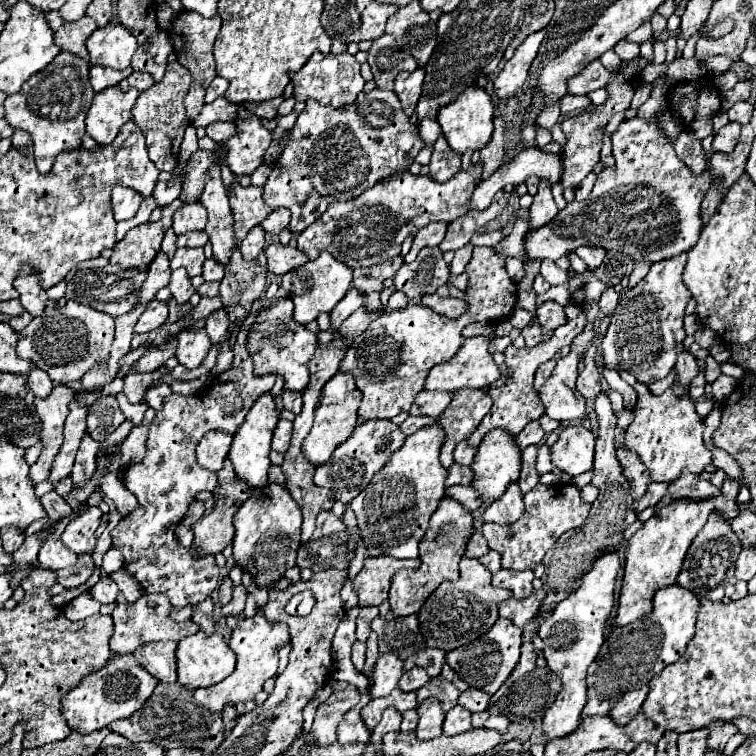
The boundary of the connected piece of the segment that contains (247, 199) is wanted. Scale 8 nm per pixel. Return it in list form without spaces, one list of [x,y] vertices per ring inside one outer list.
[[[239,182],[229,188],[229,204],[233,210],[233,232],[241,242],[247,232],[265,220],[271,208],[261,198],[263,190],[259,186],[241,186]]]

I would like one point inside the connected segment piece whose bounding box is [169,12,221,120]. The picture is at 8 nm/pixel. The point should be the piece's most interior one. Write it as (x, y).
(192, 36)

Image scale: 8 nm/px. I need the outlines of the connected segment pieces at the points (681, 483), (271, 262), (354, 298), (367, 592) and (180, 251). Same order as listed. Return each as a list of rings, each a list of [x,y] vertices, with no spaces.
[[[683,470],[681,476],[669,484],[669,490],[667,490],[665,498],[657,504],[657,508],[661,508],[663,504],[667,504],[675,498],[693,498],[693,500],[715,498],[721,502],[721,492],[717,486],[713,486],[709,480],[701,478],[699,474],[691,474],[691,472]]]
[[[283,244],[267,246],[265,256],[267,256],[267,268],[273,274],[285,274],[285,272],[309,262],[309,258],[305,254],[301,254],[299,248],[283,246]]]
[[[351,288],[345,296],[343,296],[343,300],[339,300],[337,302],[337,306],[333,308],[333,312],[331,312],[331,322],[333,322],[333,330],[337,330],[339,328],[339,324],[349,316],[349,314],[353,314],[359,306],[363,306],[363,300],[365,296],[363,296],[363,292],[361,290],[355,290],[355,288]]]
[[[389,556],[367,558],[361,572],[353,578],[353,590],[359,596],[359,606],[379,606],[387,594],[391,576],[401,568],[419,568],[421,560],[399,560]]]
[[[177,248],[173,260],[171,260],[171,268],[185,268],[189,276],[197,276],[203,270],[203,262],[205,262],[205,254],[203,248]]]

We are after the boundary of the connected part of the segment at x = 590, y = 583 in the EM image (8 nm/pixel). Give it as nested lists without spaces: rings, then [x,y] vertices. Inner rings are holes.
[[[615,552],[601,556],[595,562],[593,570],[589,574],[585,574],[579,590],[571,592],[563,602],[559,602],[557,608],[553,610],[553,614],[541,624],[539,636],[545,642],[543,652],[545,652],[547,666],[561,680],[561,690],[543,718],[543,730],[545,730],[547,740],[571,734],[579,726],[581,710],[587,702],[585,676],[587,676],[589,664],[597,658],[601,644],[605,640],[603,630],[605,630],[605,624],[613,610],[613,600],[615,600],[613,588],[615,588],[617,570],[619,570],[619,556]]]

